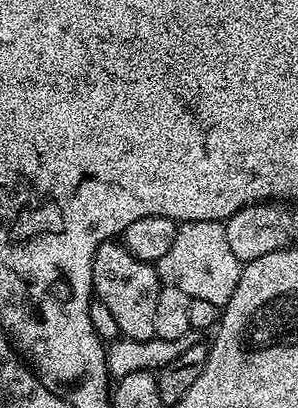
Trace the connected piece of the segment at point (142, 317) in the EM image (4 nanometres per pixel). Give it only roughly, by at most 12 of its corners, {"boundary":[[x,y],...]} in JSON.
{"boundary":[[119,240],[96,248],[95,300],[121,334],[150,339],[162,286]]}

